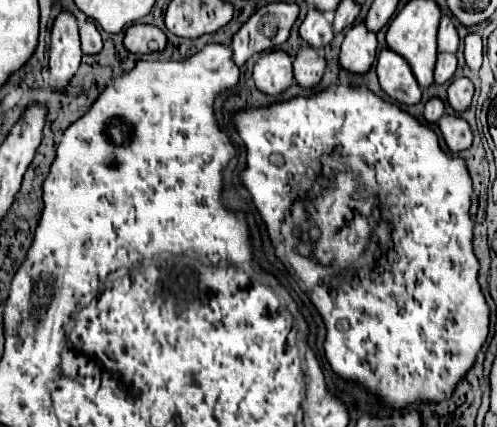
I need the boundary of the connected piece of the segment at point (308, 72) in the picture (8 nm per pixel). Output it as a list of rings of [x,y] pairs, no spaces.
[[[303,46],[301,52],[293,60],[293,74],[295,82],[301,88],[315,88],[325,72],[325,58],[317,54],[317,50]]]

